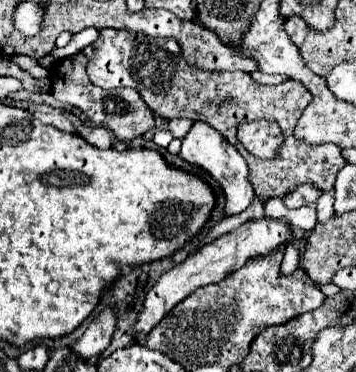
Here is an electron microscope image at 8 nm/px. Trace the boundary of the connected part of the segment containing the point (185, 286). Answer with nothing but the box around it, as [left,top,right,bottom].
[135,217,293,341]

